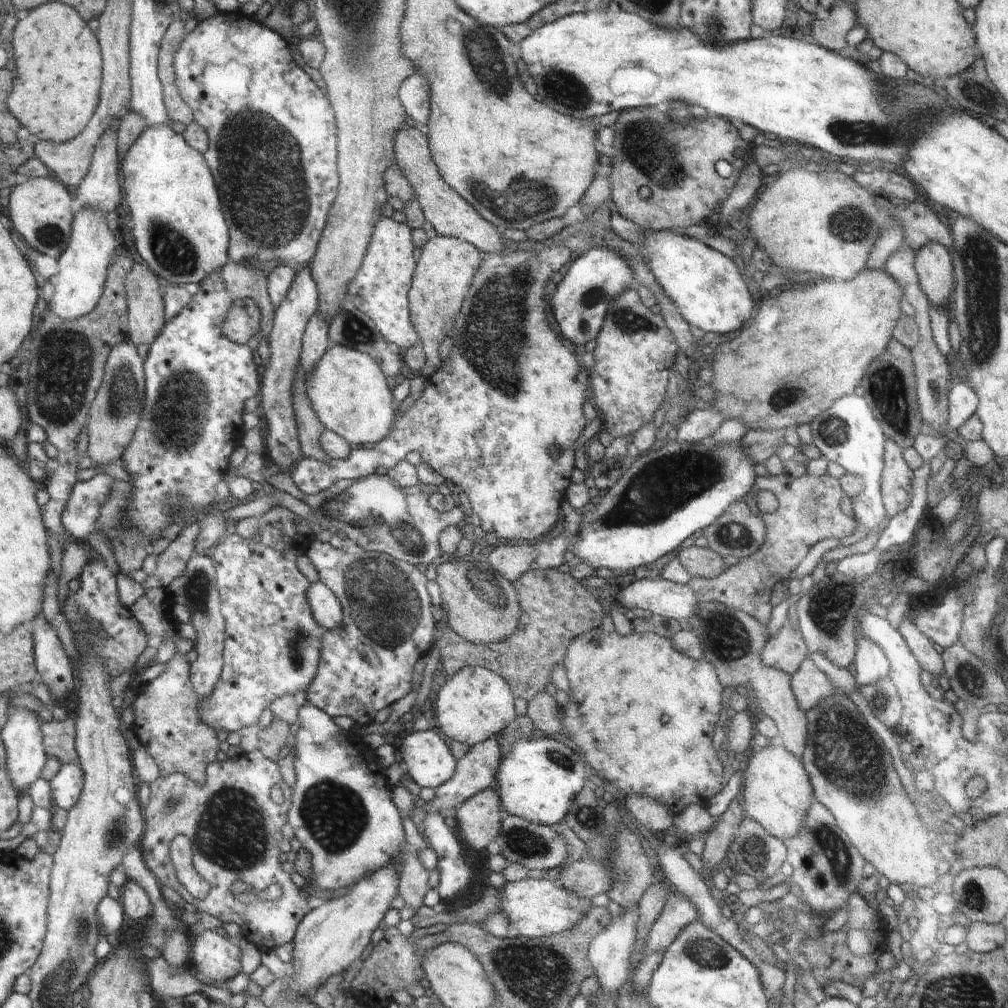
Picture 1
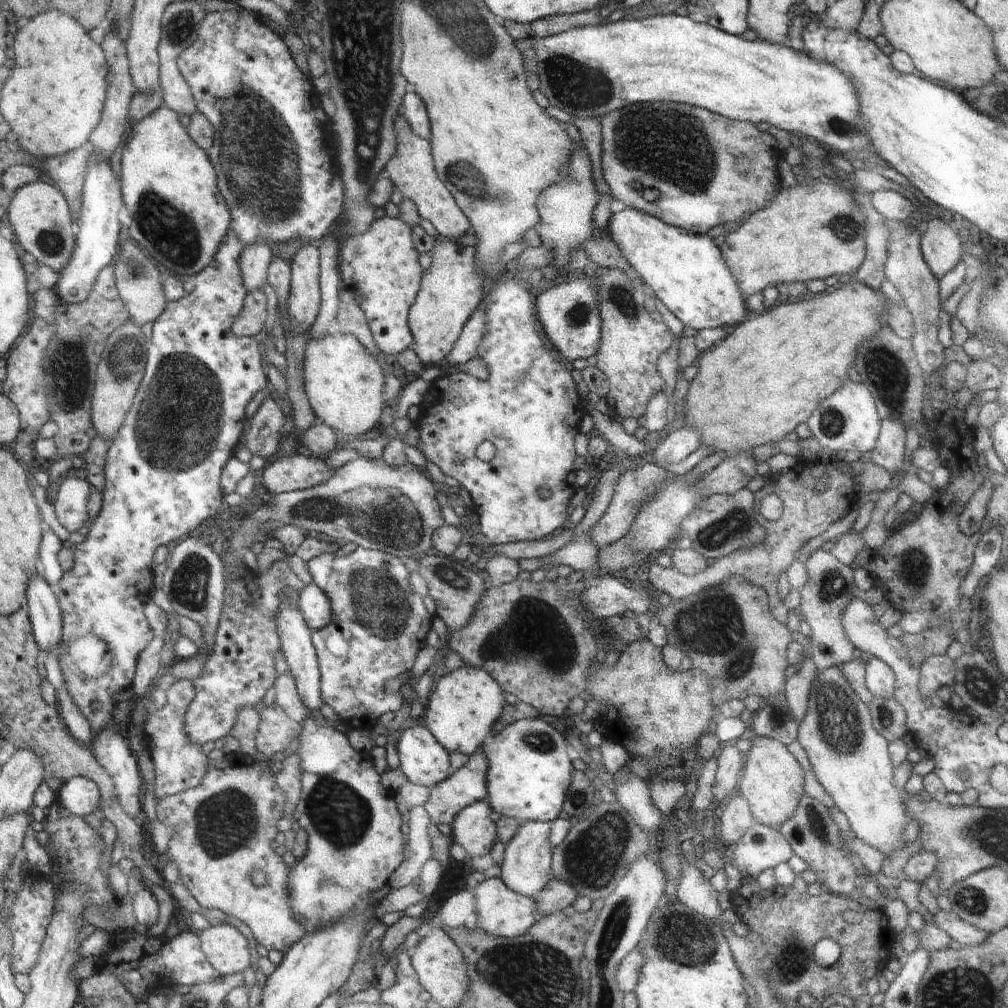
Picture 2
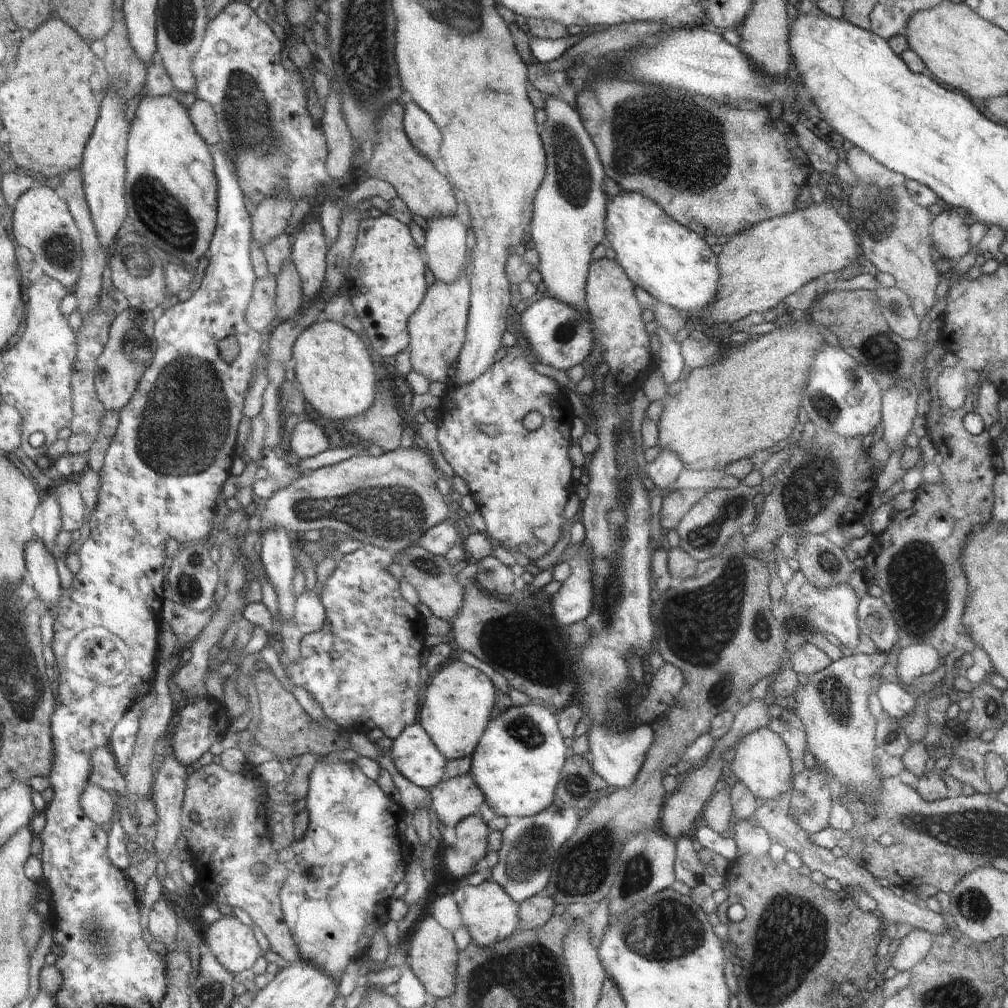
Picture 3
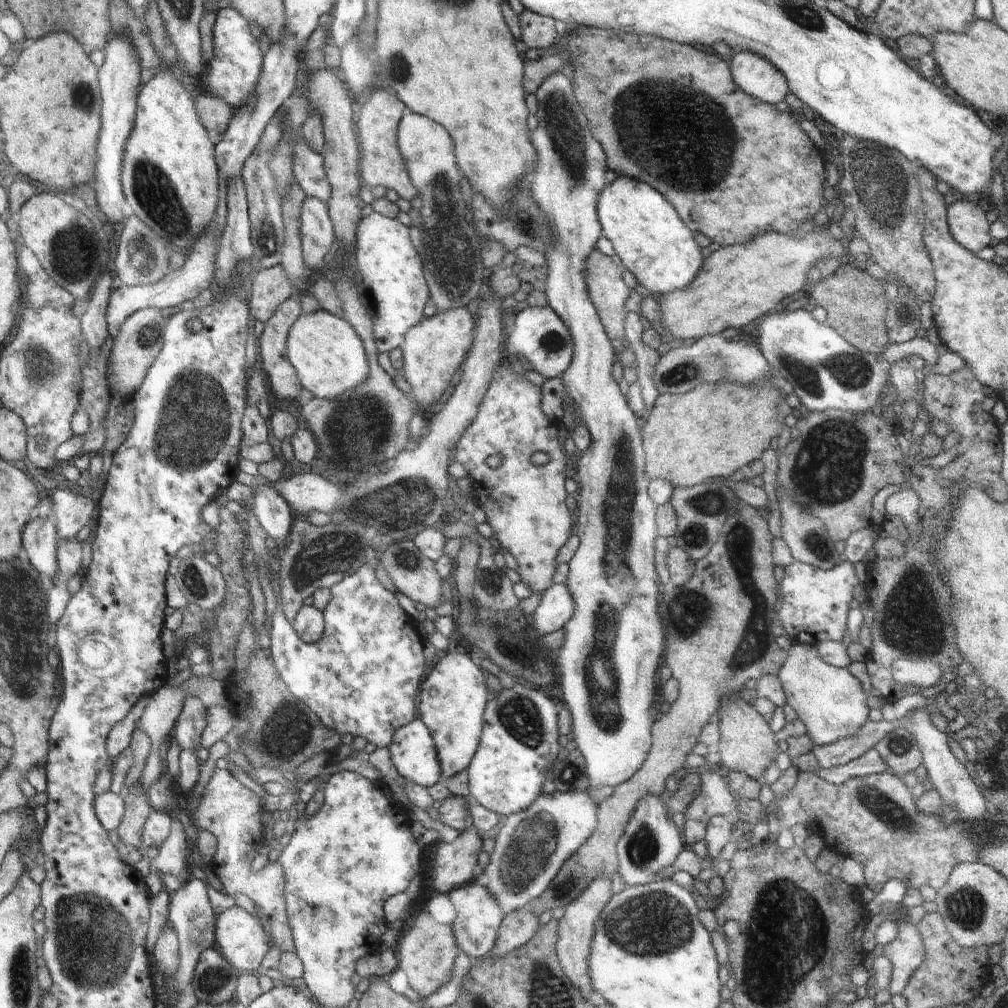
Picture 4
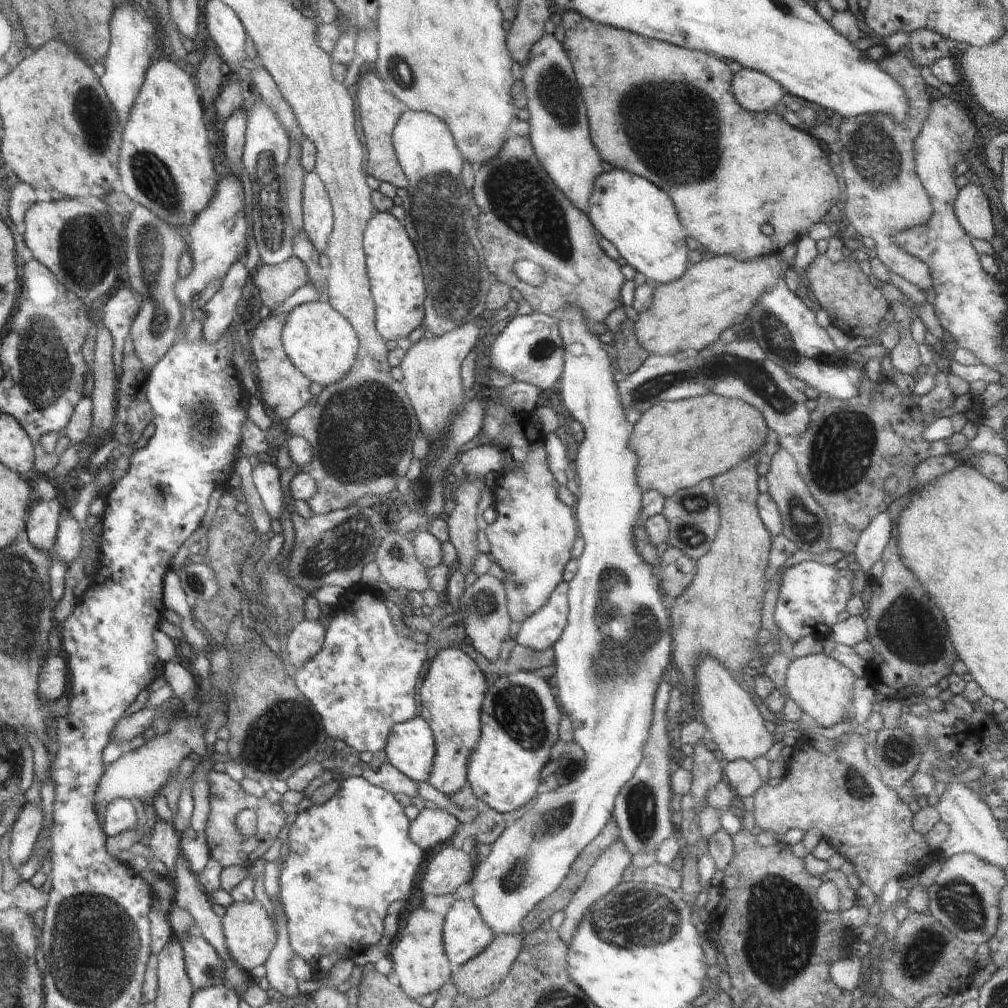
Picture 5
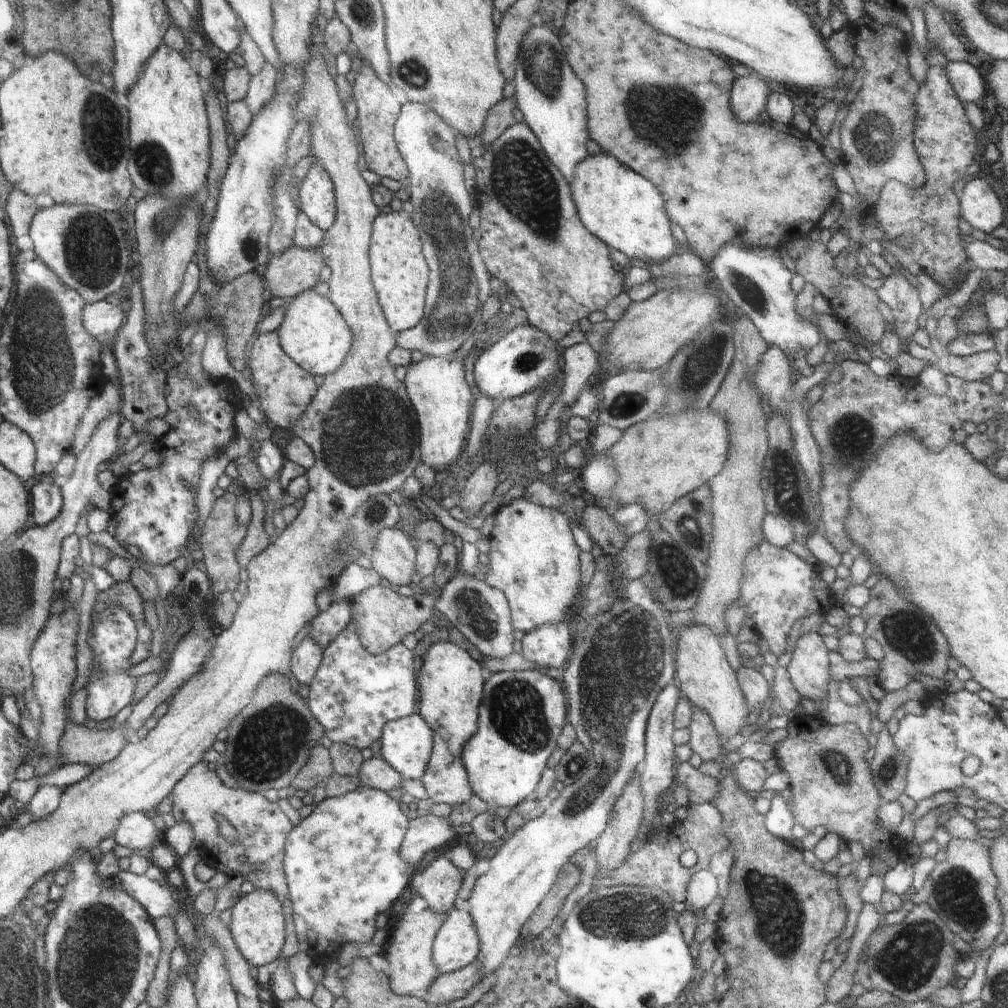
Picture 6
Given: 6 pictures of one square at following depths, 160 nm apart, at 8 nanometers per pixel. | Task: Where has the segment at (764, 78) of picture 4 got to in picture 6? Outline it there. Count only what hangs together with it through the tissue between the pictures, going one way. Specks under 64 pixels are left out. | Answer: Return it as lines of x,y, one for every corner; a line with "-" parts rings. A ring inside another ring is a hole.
757,73
742,76
734,82
732,110
742,122
757,122
768,102
768,86

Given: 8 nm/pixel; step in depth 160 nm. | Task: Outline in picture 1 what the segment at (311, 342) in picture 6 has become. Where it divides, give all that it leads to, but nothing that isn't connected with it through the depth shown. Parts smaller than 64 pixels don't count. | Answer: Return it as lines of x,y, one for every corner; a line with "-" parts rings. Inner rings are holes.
341,344
329,347
314,365
314,370
307,380
307,393
314,412
326,429
339,434
346,439
346,442
360,444
360,446
377,444
384,439
384,436
388,436
386,432
392,428
394,422
394,402
392,402
390,388
386,384
386,376
382,371
382,366
378,366
375,359
362,351

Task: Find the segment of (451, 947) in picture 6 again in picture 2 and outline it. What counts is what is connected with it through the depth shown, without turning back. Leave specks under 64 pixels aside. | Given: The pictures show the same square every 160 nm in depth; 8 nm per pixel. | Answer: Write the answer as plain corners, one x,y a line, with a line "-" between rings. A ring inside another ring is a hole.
500,877
487,878
472,890
476,901
477,924
491,937
522,936
539,920
538,902
533,897
519,895
510,890

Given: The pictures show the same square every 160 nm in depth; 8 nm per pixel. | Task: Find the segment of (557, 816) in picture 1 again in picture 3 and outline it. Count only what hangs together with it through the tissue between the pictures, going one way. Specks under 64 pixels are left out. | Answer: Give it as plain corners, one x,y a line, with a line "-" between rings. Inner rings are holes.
542,703
512,705
494,716
490,730
485,731
478,754
472,756
470,772
495,816
529,817
548,808
566,760
556,716

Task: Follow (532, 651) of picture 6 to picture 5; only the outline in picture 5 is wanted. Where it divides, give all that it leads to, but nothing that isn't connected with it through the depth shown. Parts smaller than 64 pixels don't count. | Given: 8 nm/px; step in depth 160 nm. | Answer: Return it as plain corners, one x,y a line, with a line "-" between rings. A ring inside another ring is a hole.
563,581
549,602
520,624
517,642
534,650
546,650
565,633
569,617
569,584

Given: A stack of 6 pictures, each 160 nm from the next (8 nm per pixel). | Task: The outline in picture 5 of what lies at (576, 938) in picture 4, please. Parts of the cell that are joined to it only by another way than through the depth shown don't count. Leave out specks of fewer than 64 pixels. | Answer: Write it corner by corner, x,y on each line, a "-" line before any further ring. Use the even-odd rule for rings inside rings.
619,832
618,840
602,853
601,858
589,871
585,883
573,895
572,901
563,911
564,922
557,931
566,944
572,940
580,920
584,920
584,914
592,908
592,904
596,904
608,892
615,890
623,881
624,872
631,865
632,857
624,842
620,840

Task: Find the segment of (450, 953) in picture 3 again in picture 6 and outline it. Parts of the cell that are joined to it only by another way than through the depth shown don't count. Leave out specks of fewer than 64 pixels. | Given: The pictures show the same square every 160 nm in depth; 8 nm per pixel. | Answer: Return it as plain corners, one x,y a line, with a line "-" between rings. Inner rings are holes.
429,907
415,914
406,911
402,916
400,924
390,930
392,938
387,938
388,944
384,945
385,958
390,962
390,978
394,984
394,992
400,995
414,995
415,992
422,992
432,988
437,976
440,974
437,964
434,963
433,948
437,934
444,925
445,917
432,911

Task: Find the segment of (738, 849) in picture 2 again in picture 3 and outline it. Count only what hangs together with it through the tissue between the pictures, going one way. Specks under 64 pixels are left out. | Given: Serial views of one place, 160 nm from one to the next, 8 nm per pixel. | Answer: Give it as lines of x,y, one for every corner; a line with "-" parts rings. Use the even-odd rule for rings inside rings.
748,819
734,820
733,824
736,829
735,847
741,850
741,856
760,858
768,853
773,842
764,828
750,825

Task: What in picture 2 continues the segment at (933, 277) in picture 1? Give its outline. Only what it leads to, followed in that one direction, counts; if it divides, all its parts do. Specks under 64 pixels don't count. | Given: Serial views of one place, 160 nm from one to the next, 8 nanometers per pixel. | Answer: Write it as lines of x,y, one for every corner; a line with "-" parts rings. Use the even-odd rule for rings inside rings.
930,219
922,228
921,251
935,277
943,277
960,264
960,238
943,220

